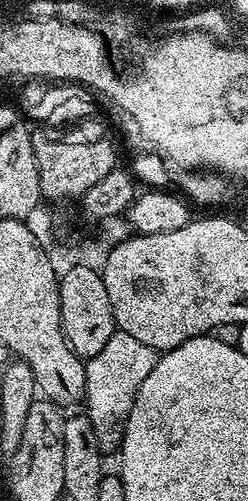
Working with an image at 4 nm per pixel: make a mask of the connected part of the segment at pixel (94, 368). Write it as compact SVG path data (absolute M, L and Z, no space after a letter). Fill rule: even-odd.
M117 329L110 336L110 340L106 340L105 346L98 351L98 356L85 361L86 413L90 423L93 424L94 433L102 451L119 451L120 442L124 439L124 425L130 408L138 396L138 388L142 388L142 380L150 376L150 368L154 368L157 357L155 350L146 347L129 333Z

